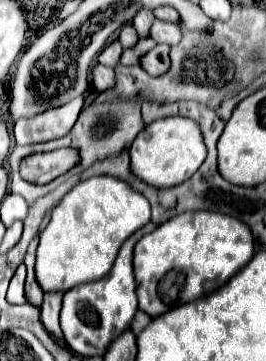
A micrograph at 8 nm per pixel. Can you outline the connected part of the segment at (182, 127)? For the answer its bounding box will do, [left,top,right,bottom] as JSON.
[130,117,206,187]

